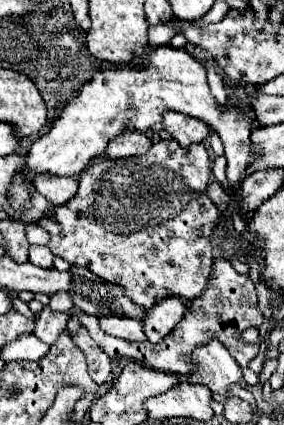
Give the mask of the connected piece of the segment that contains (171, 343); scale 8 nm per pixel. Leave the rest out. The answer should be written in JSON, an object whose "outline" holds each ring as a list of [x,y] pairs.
{"outline":[[[215,257],[215,267],[213,267],[213,273],[209,277],[207,289],[189,303],[183,319],[159,343],[123,341],[119,337],[111,337],[111,335],[103,333],[99,329],[99,321],[95,321],[95,315],[81,313],[79,315],[79,321],[81,321],[81,325],[87,327],[89,335],[95,339],[95,343],[107,355],[111,355],[111,357],[131,357],[131,359],[141,361],[143,365],[153,367],[153,369],[163,371],[163,373],[181,373],[181,375],[187,375],[191,371],[191,361],[189,361],[191,351],[195,347],[199,347],[199,345],[205,345],[211,339],[219,339],[231,351],[231,355],[237,359],[237,363],[241,367],[247,367],[249,361],[257,357],[259,345],[247,345],[247,343],[243,343],[241,341],[241,331],[245,327],[249,327],[249,325],[253,325],[253,327],[261,325],[263,323],[263,315],[257,309],[257,295],[255,295],[253,281],[247,275],[239,275],[231,267],[231,263],[227,259]]]}

